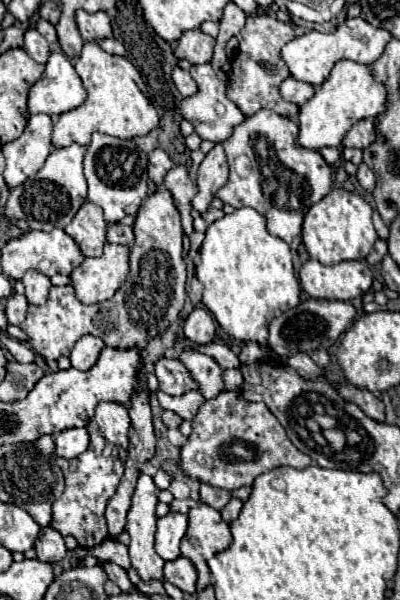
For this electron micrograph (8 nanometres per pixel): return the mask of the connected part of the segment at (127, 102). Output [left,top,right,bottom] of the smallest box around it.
[52,43,158,147]

